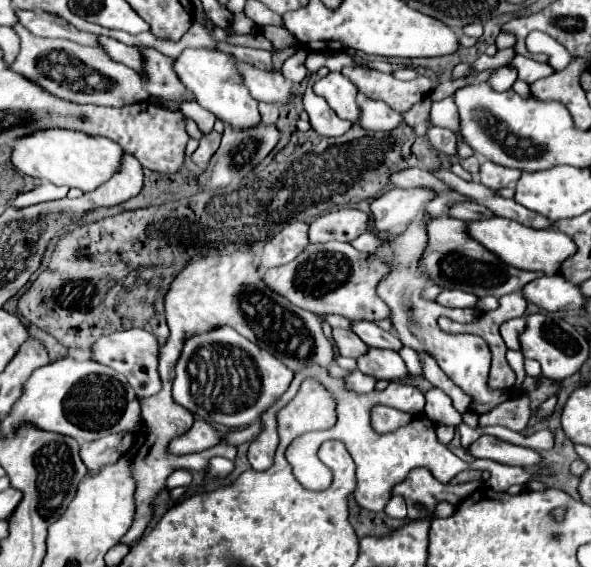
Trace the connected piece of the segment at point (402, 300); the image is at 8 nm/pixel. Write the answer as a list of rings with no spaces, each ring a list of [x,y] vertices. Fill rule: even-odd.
[[[425,220],[421,222],[415,222],[411,224],[403,234],[397,236],[395,240],[395,250],[389,252],[387,248],[379,248],[379,256],[385,258],[387,262],[391,264],[397,264],[391,274],[387,278],[381,280],[379,288],[377,288],[377,294],[379,298],[391,308],[391,322],[399,334],[399,340],[417,350],[417,352],[429,352],[435,356],[437,364],[441,366],[441,370],[457,384],[461,386],[471,398],[471,406],[469,410],[471,412],[477,412],[477,414],[485,414],[489,412],[491,408],[495,408],[497,404],[505,402],[509,398],[507,392],[501,392],[501,390],[491,390],[487,388],[487,374],[489,374],[489,362],[491,362],[491,354],[489,354],[489,348],[487,344],[477,338],[477,336],[463,336],[465,340],[459,340],[459,336],[449,336],[449,334],[443,334],[439,326],[435,326],[435,322],[441,318],[441,316],[447,316],[449,318],[449,312],[451,308],[445,308],[437,302],[429,302],[429,300],[423,300],[421,298],[421,290],[429,284],[429,278],[419,272],[419,270],[409,270],[409,264],[413,260],[419,260],[421,252],[423,252],[423,246],[427,242],[427,232],[425,232]]]

